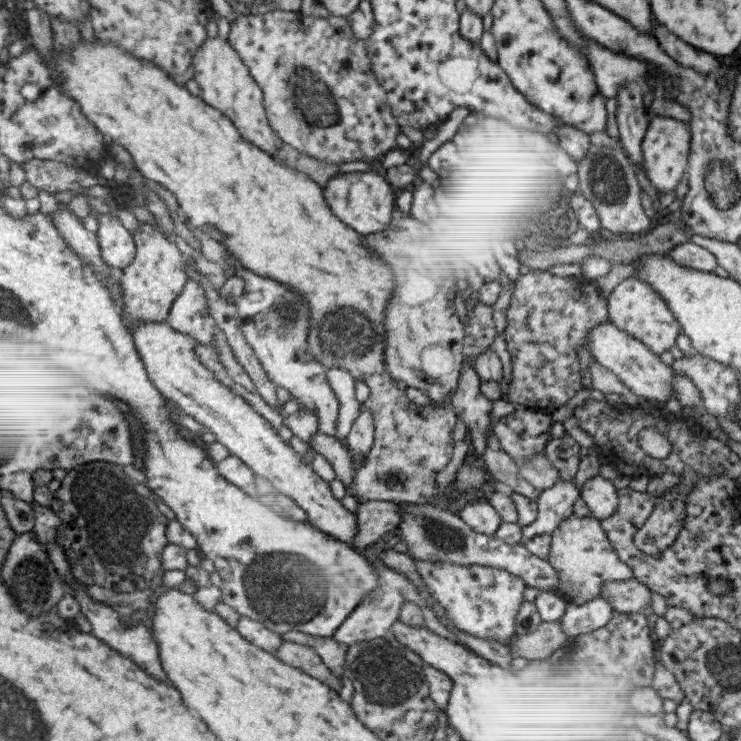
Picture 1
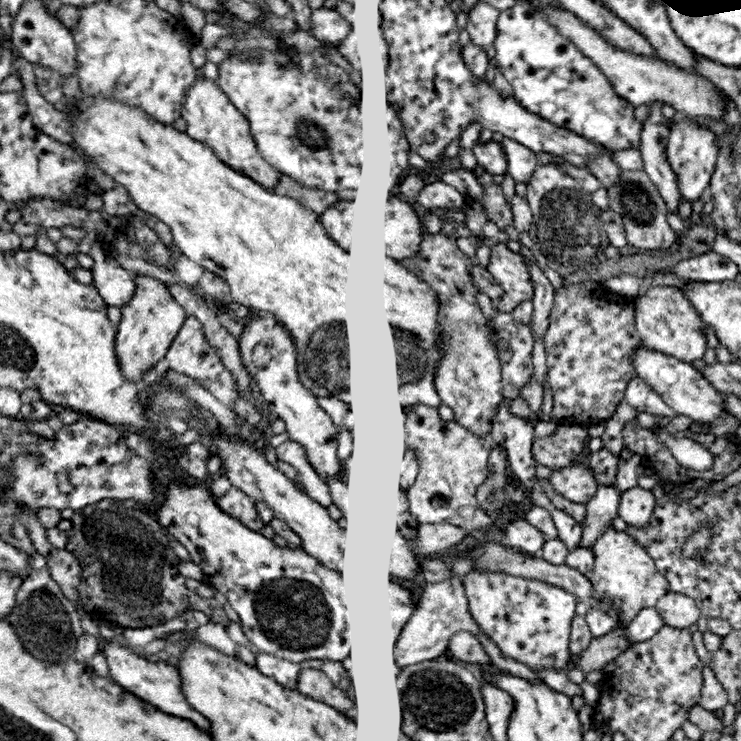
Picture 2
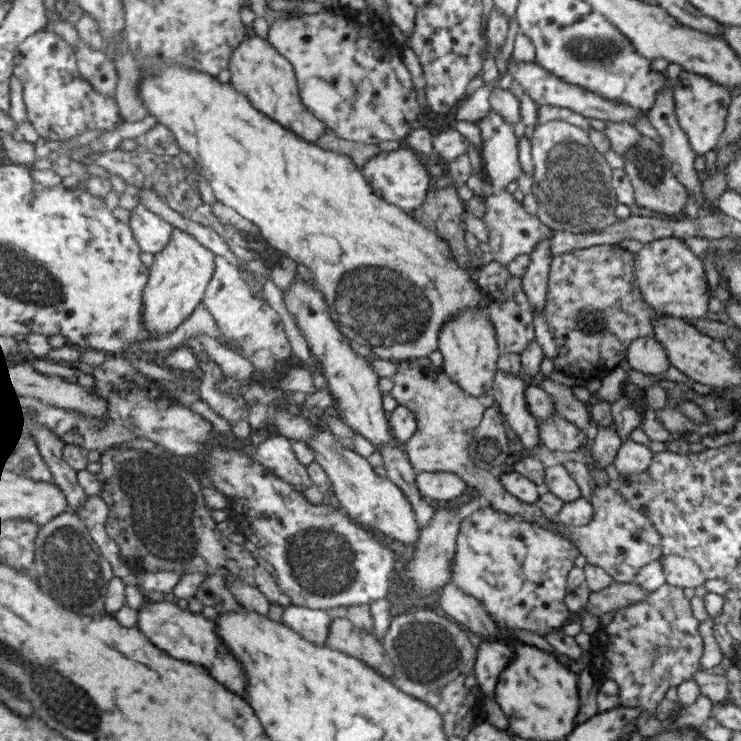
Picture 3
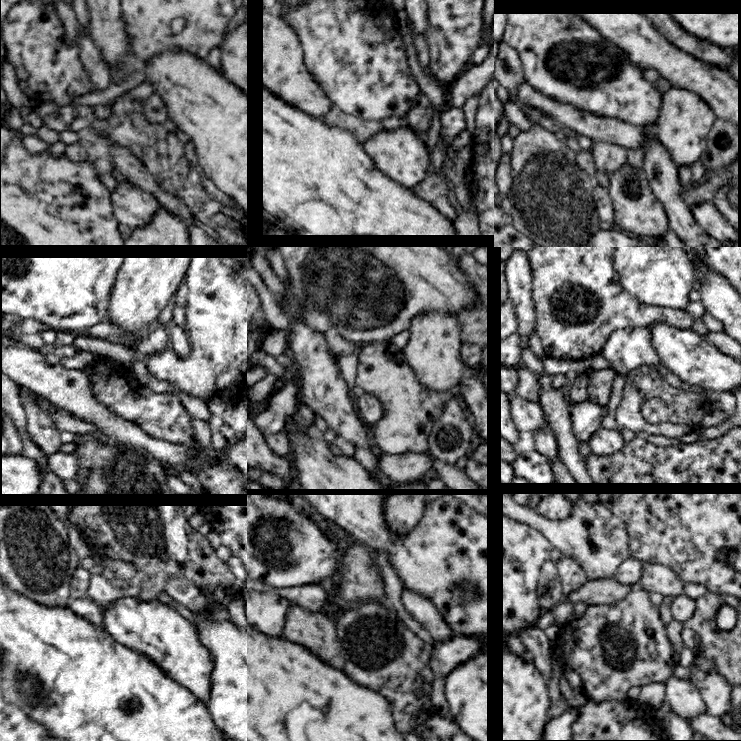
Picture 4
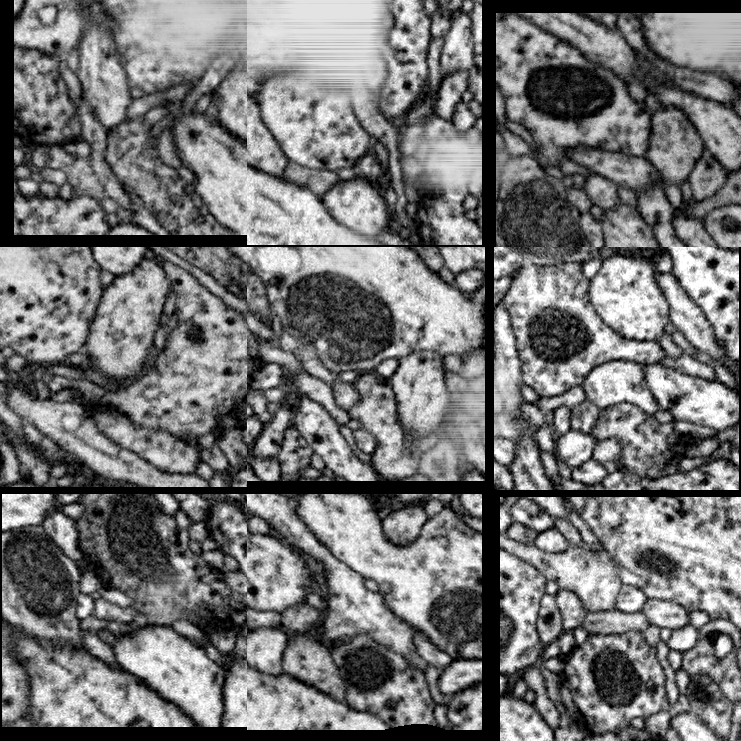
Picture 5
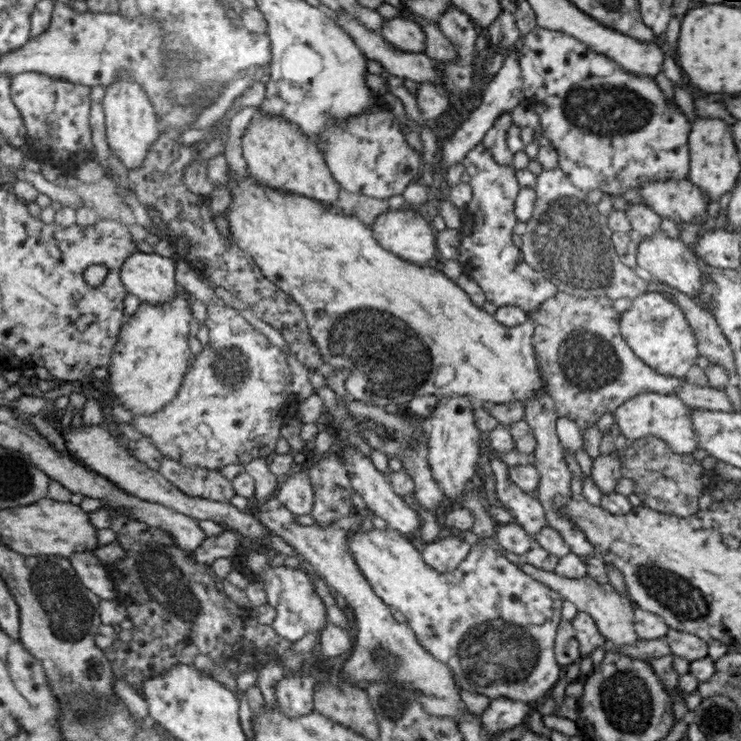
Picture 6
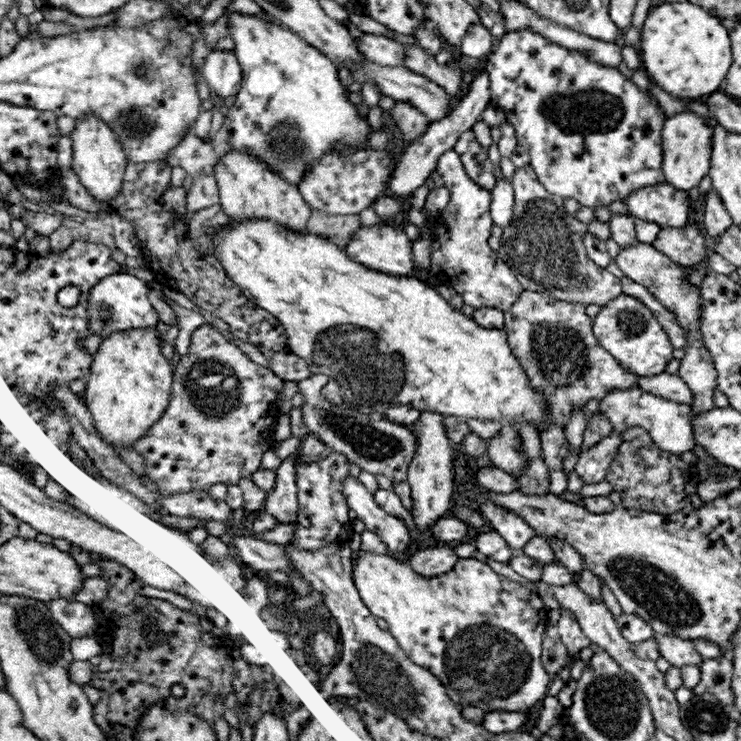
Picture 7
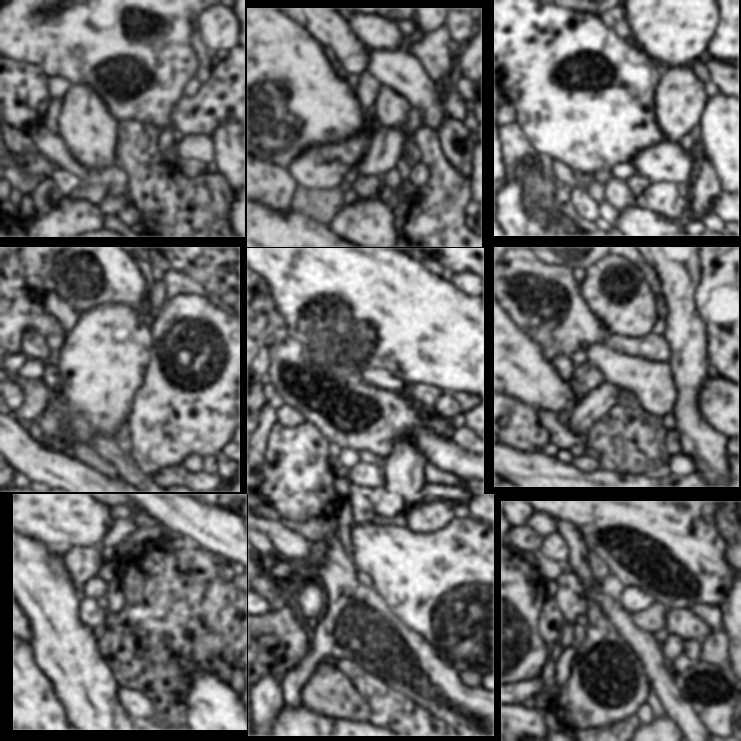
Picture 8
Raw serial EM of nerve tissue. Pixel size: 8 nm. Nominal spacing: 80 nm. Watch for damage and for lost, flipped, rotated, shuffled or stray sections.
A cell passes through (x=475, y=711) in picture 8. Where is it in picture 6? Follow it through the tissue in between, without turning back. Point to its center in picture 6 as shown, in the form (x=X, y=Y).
(x=384, y=651)

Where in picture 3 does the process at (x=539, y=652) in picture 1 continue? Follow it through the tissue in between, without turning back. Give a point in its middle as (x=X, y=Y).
(x=617, y=595)

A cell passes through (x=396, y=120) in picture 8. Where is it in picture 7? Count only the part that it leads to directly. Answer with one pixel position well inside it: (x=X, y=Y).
(x=412, y=124)

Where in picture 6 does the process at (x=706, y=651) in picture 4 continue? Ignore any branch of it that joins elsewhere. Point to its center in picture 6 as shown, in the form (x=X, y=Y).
(x=732, y=672)

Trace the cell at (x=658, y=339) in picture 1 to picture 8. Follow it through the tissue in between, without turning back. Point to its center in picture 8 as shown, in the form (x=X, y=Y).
(x=614, y=288)

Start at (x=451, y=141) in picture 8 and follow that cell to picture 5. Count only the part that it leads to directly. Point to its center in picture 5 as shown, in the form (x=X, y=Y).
(x=452, y=87)

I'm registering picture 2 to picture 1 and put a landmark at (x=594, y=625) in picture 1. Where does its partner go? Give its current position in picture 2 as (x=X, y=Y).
(x=638, y=639)

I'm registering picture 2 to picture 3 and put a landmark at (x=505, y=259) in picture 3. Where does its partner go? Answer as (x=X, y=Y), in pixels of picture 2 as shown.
(x=507, y=306)

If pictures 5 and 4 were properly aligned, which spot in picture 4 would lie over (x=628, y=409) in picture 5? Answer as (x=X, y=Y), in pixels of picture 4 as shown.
(x=645, y=374)

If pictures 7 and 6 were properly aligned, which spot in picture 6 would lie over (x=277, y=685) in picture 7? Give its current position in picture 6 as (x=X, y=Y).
(x=298, y=659)

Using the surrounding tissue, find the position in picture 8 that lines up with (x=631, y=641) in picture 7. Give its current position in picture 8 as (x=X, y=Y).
(x=630, y=612)

